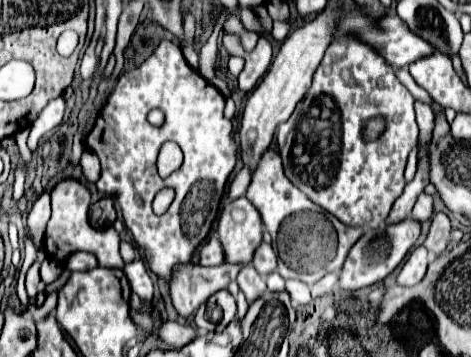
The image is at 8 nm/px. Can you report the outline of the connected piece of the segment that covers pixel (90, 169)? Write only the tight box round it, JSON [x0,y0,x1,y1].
[81,151,99,183]

